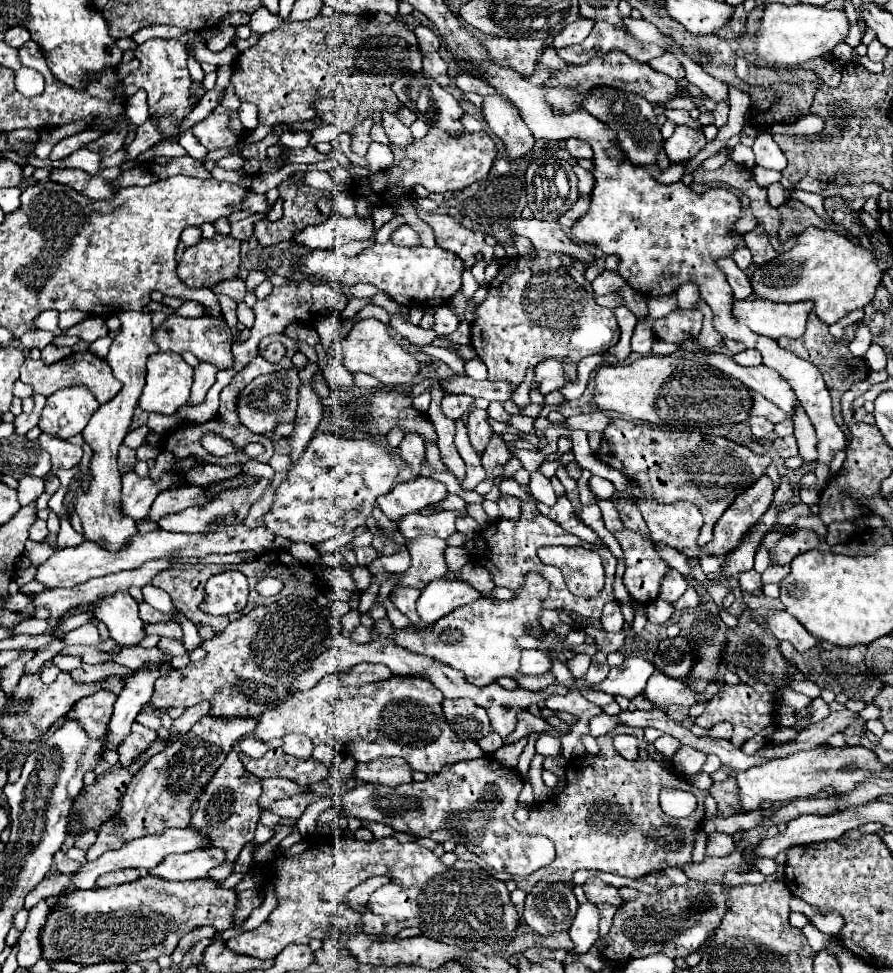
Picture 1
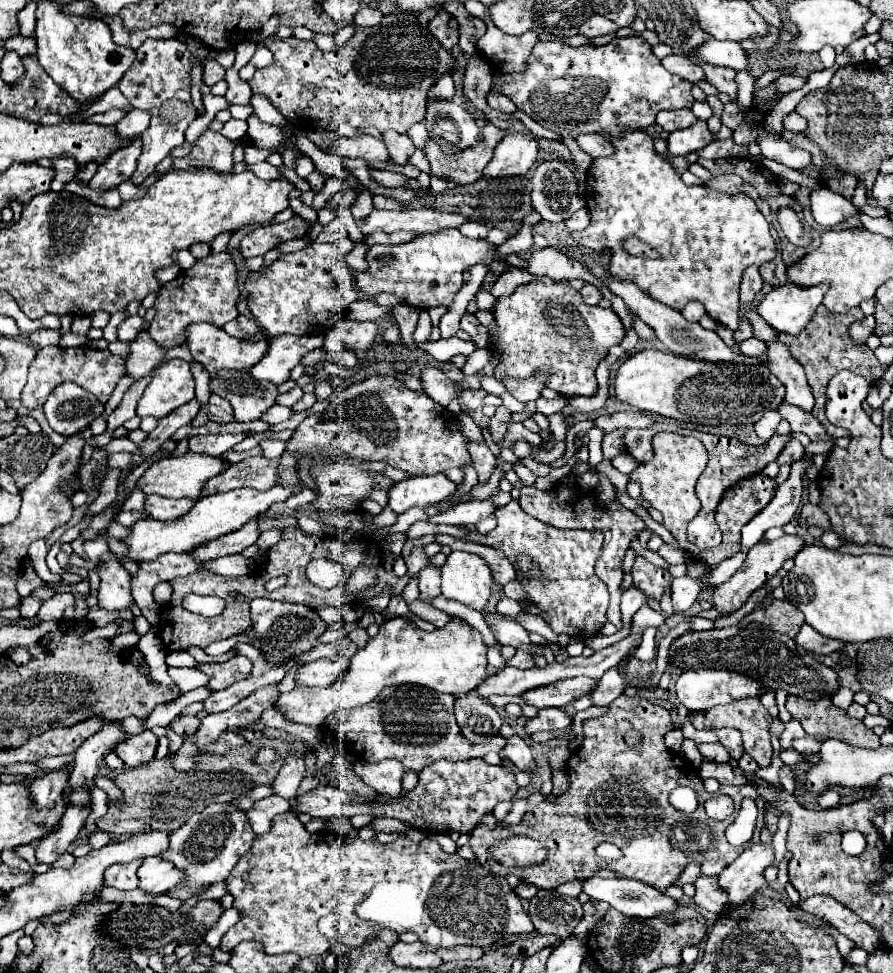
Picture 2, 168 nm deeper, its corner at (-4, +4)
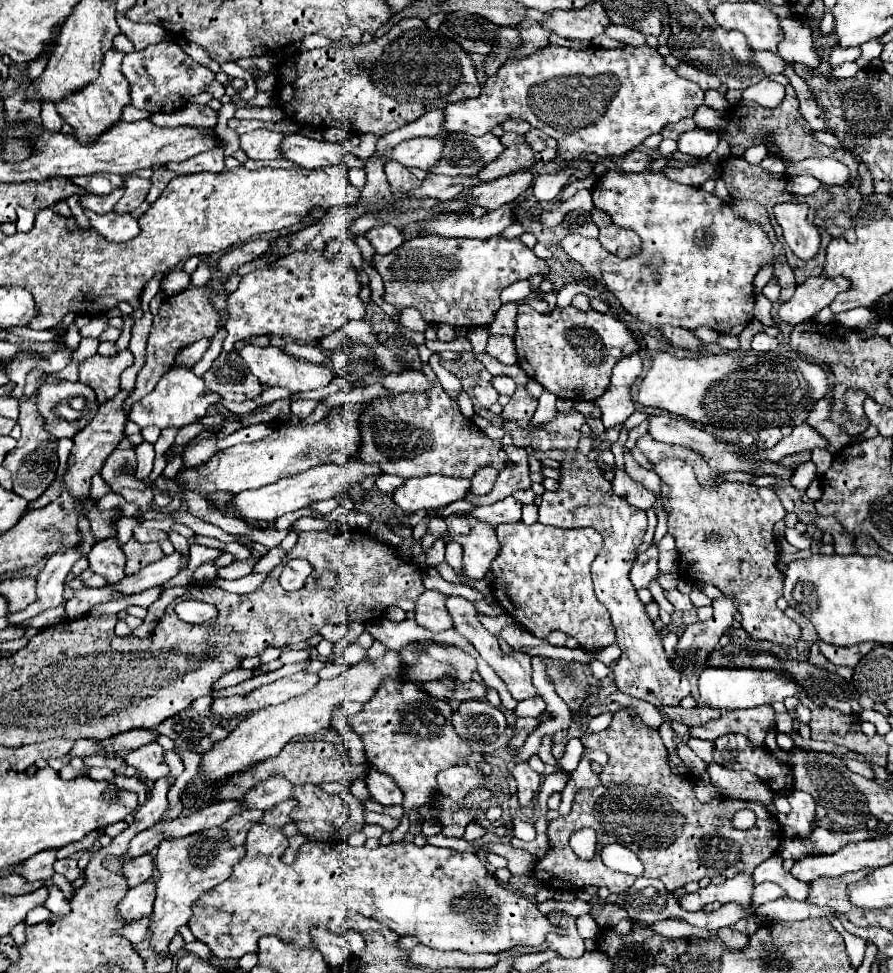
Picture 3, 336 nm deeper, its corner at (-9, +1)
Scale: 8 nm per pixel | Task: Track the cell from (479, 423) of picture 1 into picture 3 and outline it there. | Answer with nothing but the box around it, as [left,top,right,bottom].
[471,467,499,495]

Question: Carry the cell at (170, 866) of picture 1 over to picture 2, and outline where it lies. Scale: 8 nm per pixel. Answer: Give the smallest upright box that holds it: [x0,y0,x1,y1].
[138,858,182,894]

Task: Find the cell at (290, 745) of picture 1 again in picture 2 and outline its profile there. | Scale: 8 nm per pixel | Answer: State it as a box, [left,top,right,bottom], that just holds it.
[272,758,304,800]

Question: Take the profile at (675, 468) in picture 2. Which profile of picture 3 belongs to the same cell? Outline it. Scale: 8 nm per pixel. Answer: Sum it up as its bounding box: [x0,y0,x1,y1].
[653,457,801,645]

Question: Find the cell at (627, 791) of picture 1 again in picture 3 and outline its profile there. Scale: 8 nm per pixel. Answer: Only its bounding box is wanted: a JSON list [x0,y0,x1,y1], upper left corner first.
[533,707,783,893]

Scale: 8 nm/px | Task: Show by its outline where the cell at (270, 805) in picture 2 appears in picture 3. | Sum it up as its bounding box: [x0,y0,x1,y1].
[223,809,265,845]

